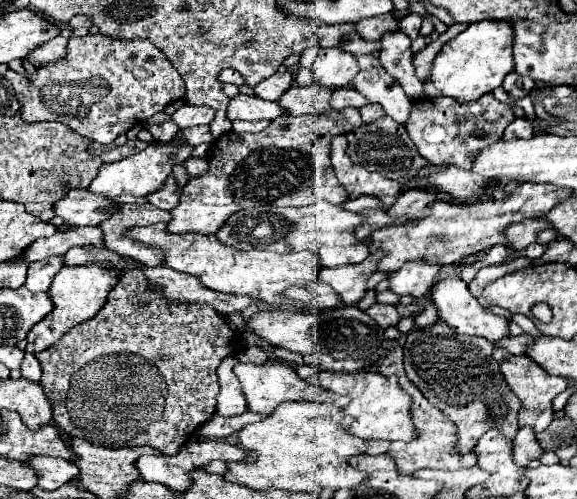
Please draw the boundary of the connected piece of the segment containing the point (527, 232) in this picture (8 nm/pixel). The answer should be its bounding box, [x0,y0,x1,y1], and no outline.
[502,220,556,250]

